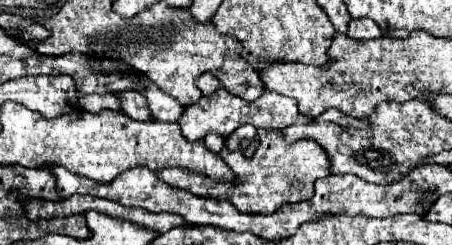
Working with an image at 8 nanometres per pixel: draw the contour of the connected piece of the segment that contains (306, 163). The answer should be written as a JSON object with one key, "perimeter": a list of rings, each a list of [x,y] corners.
{"perimeter":[[[261,127],[257,129],[257,135],[261,143],[253,153],[253,157],[245,157],[241,151],[229,151],[227,147],[219,151],[219,157],[235,173],[235,179],[229,183],[221,183],[221,181],[217,183],[211,177],[193,173],[183,167],[165,167],[155,171],[155,175],[167,181],[167,185],[183,191],[191,191],[197,197],[227,199],[233,203],[233,193],[235,193],[235,207],[241,213],[249,213],[249,215],[267,215],[285,203],[311,199],[315,181],[319,177],[329,175],[329,159],[323,147],[313,139],[301,139],[293,145],[285,145],[285,141],[281,139],[281,131],[263,131]]]}

